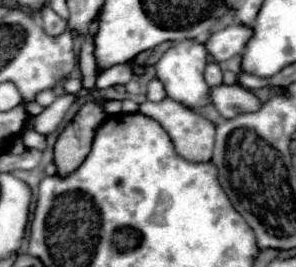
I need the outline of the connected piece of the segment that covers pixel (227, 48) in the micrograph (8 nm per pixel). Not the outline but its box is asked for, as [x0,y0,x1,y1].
[203,24,251,62]

